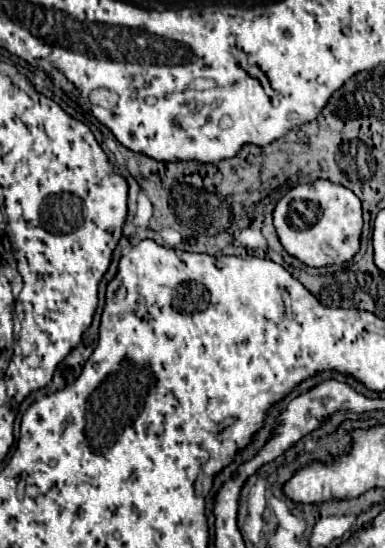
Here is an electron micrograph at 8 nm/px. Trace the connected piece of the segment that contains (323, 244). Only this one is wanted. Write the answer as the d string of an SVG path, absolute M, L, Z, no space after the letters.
M318 179L310 185L290 189L274 207L274 227L284 251L304 265L324 267L350 261L360 249L362 205L360 199L346 187Z

